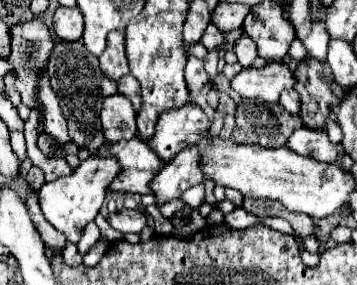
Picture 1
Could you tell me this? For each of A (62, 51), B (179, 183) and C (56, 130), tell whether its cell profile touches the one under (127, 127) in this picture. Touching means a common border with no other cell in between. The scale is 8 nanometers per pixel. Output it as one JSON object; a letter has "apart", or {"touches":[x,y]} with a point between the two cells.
{"A":{"touches":[100,122]},"B":"apart","C":"apart"}

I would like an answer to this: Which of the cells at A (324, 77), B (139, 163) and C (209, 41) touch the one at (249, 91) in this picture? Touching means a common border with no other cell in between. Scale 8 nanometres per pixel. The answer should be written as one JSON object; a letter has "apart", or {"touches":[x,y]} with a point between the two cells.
{"A":{"touches":[295,79]},"B":"apart","C":"apart"}

